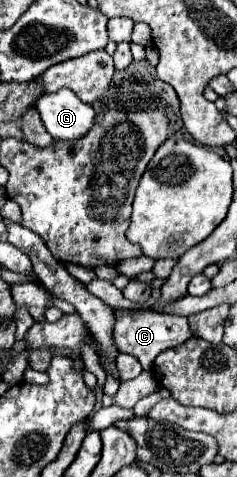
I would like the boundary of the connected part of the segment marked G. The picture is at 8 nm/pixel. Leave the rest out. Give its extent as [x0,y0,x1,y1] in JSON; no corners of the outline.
[35,89,95,141]

